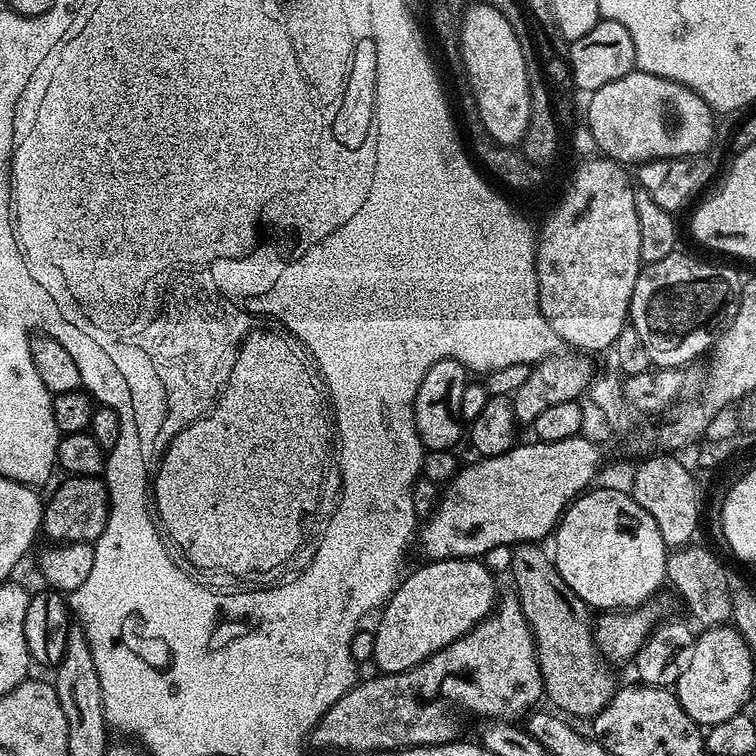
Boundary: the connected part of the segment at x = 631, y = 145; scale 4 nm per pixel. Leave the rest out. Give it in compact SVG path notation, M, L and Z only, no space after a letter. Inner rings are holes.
M639 70L626 73L614 82L606 82L597 92L591 93L586 111L586 125L594 134L599 151L607 159L621 165L639 166L645 160L661 160L675 156L698 156L707 153L716 132L714 113L708 103L694 90L674 82L670 78L658 78L658 74L646 74Z

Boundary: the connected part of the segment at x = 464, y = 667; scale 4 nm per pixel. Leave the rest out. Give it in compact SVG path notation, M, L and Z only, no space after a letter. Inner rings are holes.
M508 594L508 596L501 595L496 607L492 609L491 614L483 622L471 628L462 638L450 642L450 646L438 650L430 658L426 658L421 664L414 666L409 672L385 672L375 675L370 677L369 680L361 679L359 682L353 684L349 692L342 694L342 698L338 698L338 702L334 702L334 706L330 706L330 710L326 710L326 714L314 726L310 737L311 747L313 744L316 748L337 748L340 752L393 751L392 753L395 753L401 748L421 748L422 746L431 746L431 744L450 744L459 737L456 736L460 732L460 720L456 717L459 712L469 712L470 715L480 716L479 718L483 718L484 720L507 720L509 722L516 722L521 718L527 717L528 713L539 705L536 703L542 700L544 696L542 670L538 666L538 658L536 657L536 643L532 637L530 626L526 622L526 614L522 612L520 601L512 594Z

